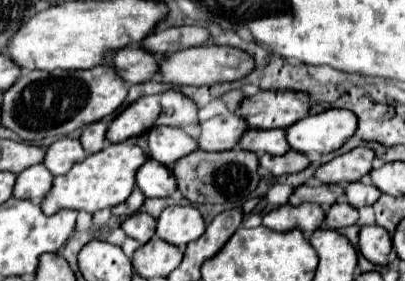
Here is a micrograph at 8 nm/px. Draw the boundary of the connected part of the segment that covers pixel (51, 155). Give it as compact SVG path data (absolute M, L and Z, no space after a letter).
M57 139L45 155L45 165L53 175L65 175L75 163L81 163L85 159L85 149L81 147L79 139Z

